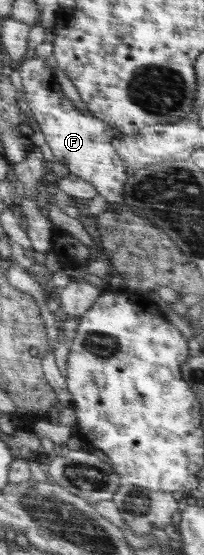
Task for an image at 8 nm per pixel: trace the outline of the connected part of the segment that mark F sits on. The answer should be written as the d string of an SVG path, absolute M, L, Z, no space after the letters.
M35 55L23 61L17 68L29 102L29 110L45 136L55 160L64 164L74 175L93 184L98 194L104 196L109 204L117 203L120 209L126 209L122 190L125 181L131 176L131 168L126 167L125 161L111 146L111 140L119 130L99 118L81 114L61 92L59 82L47 65L45 60Z

